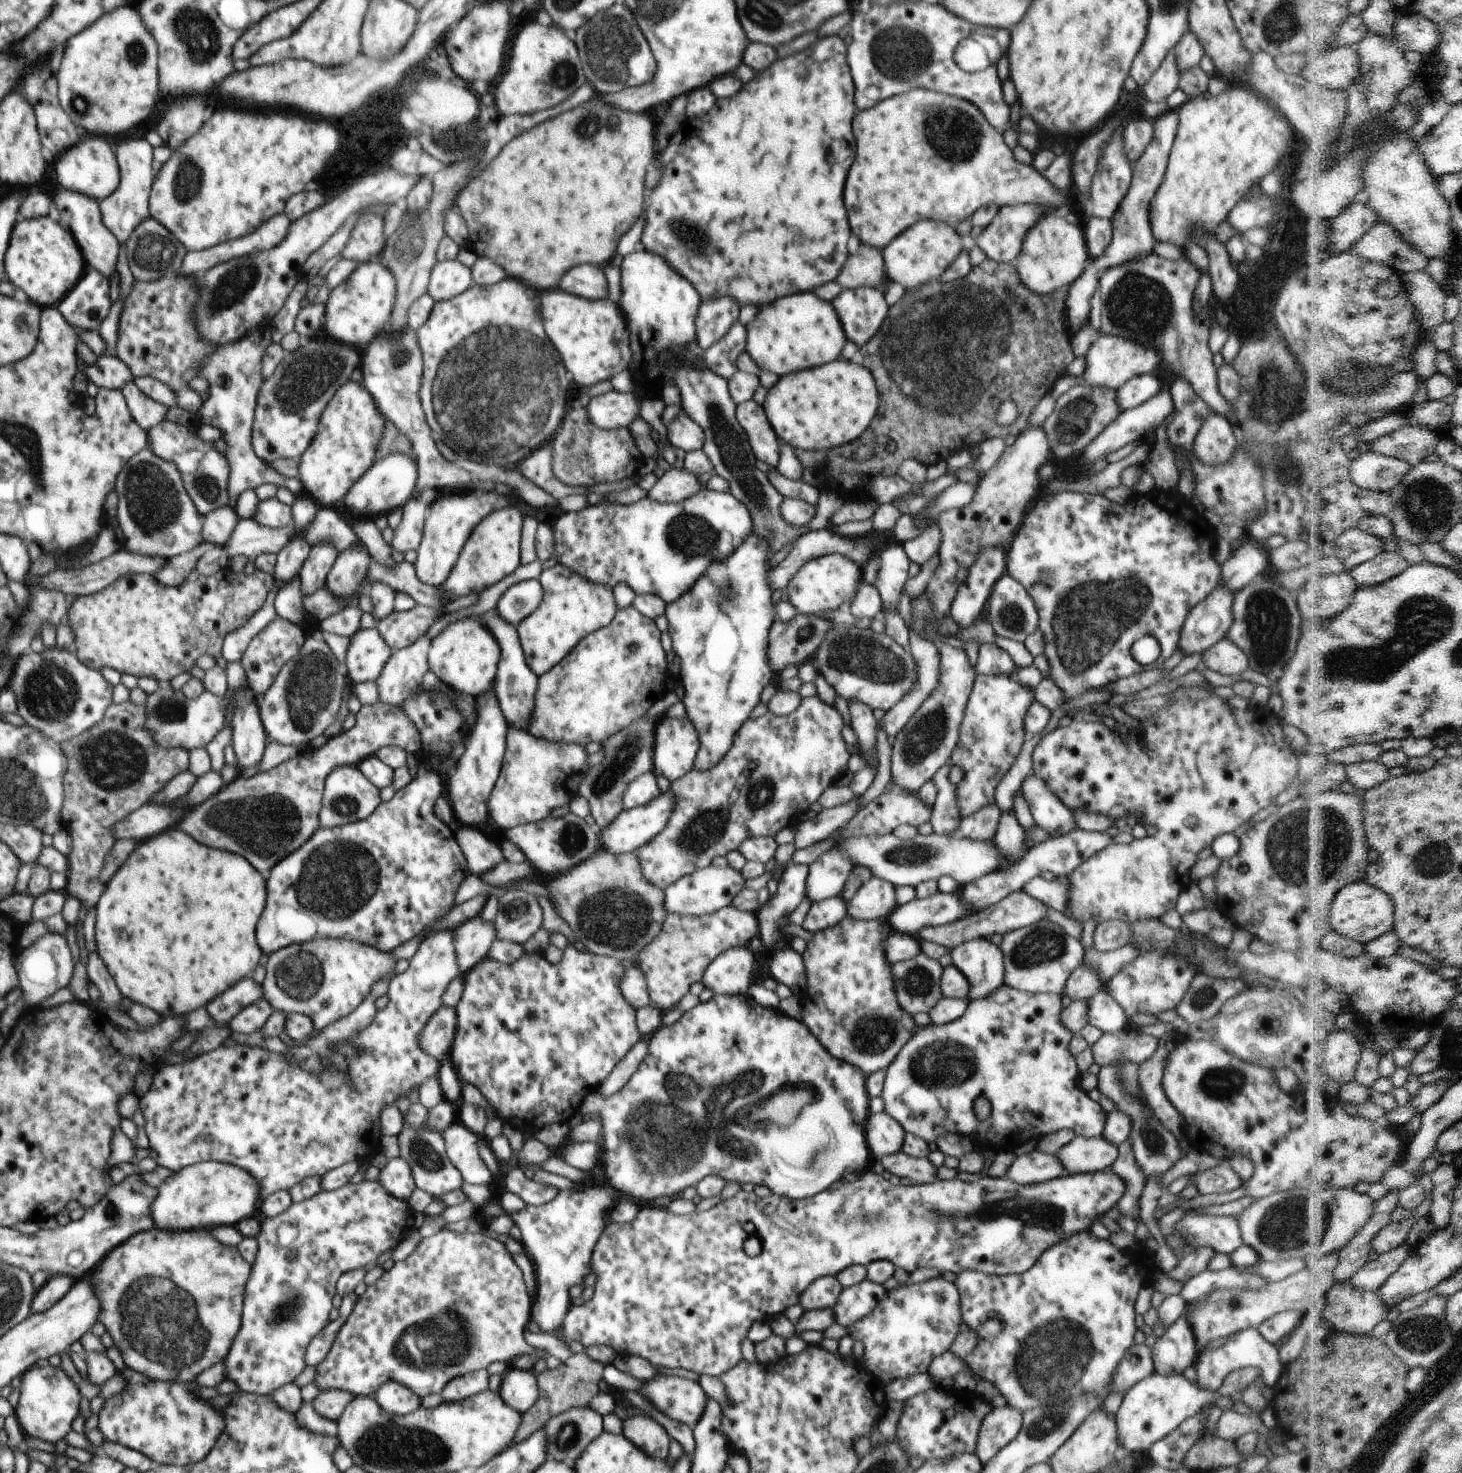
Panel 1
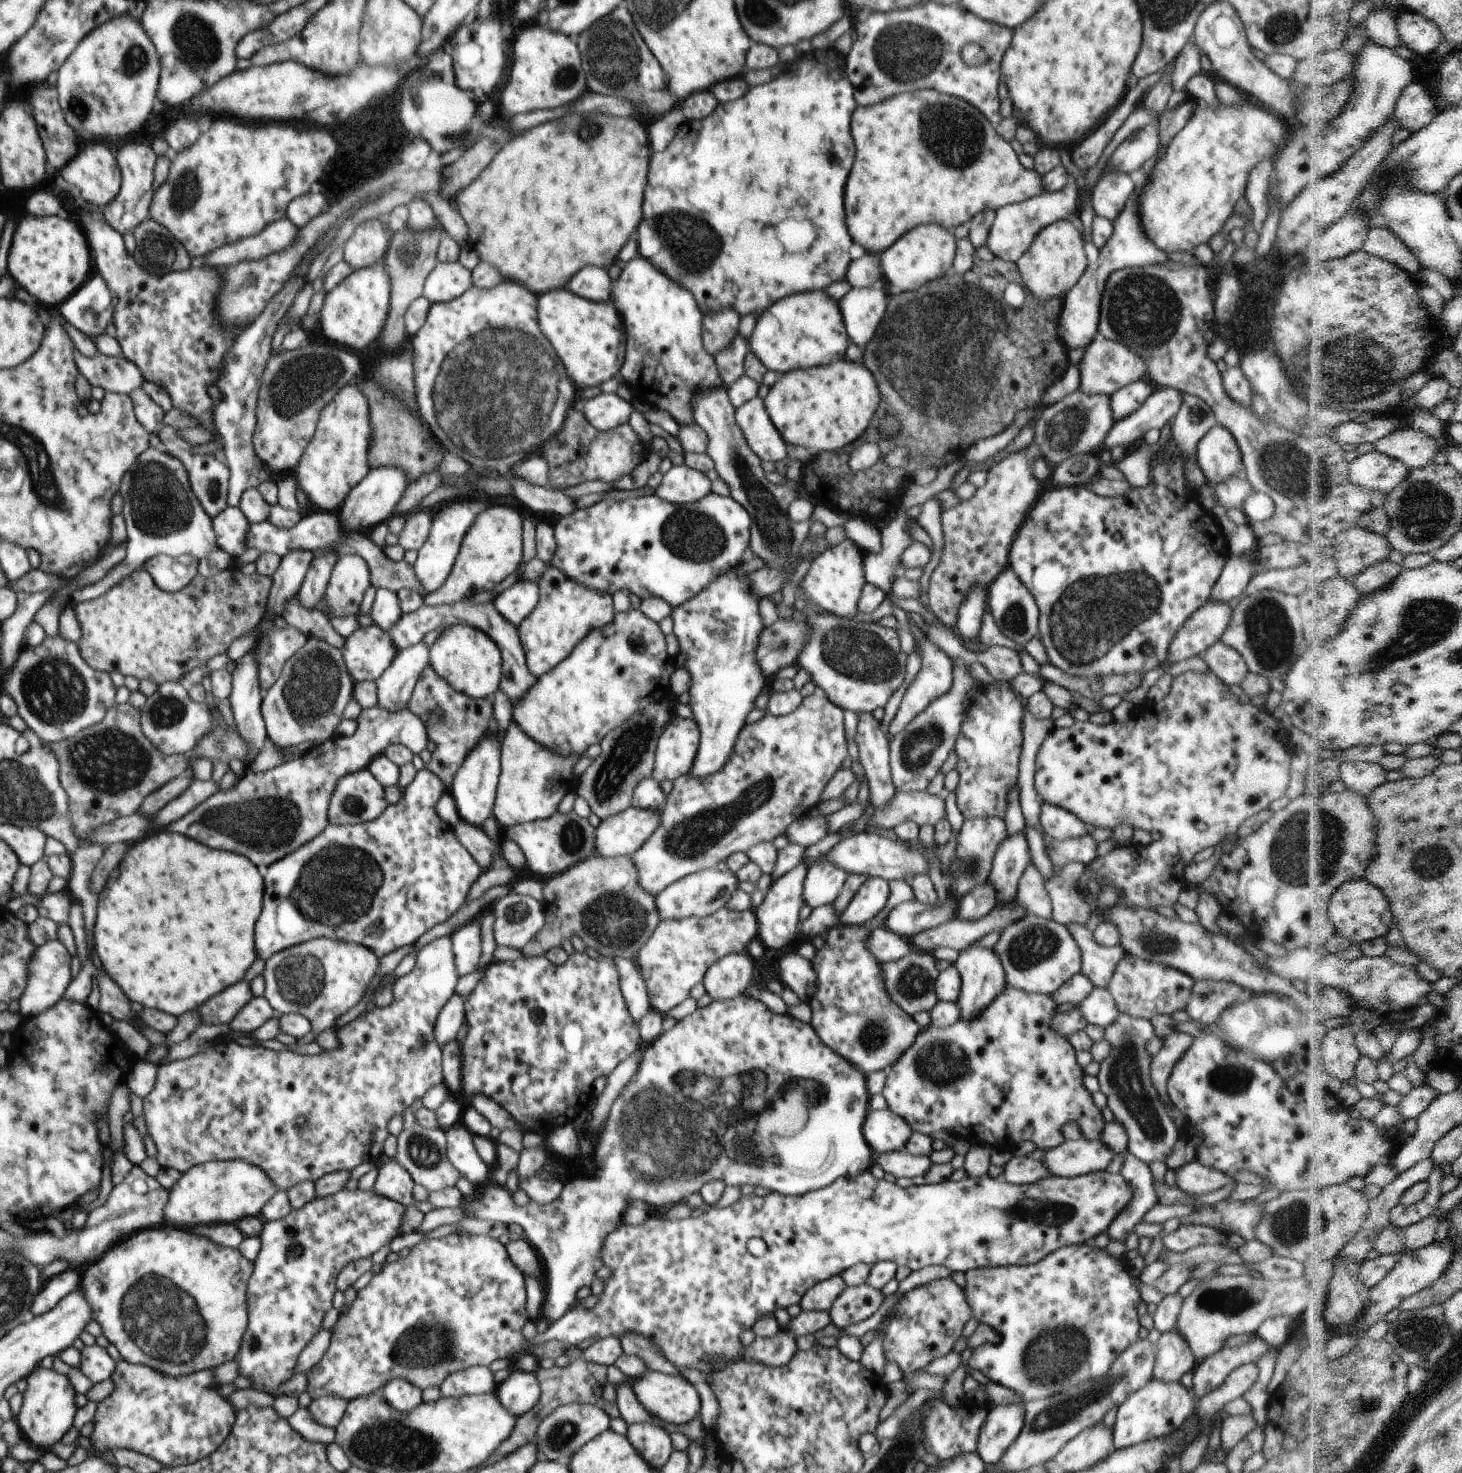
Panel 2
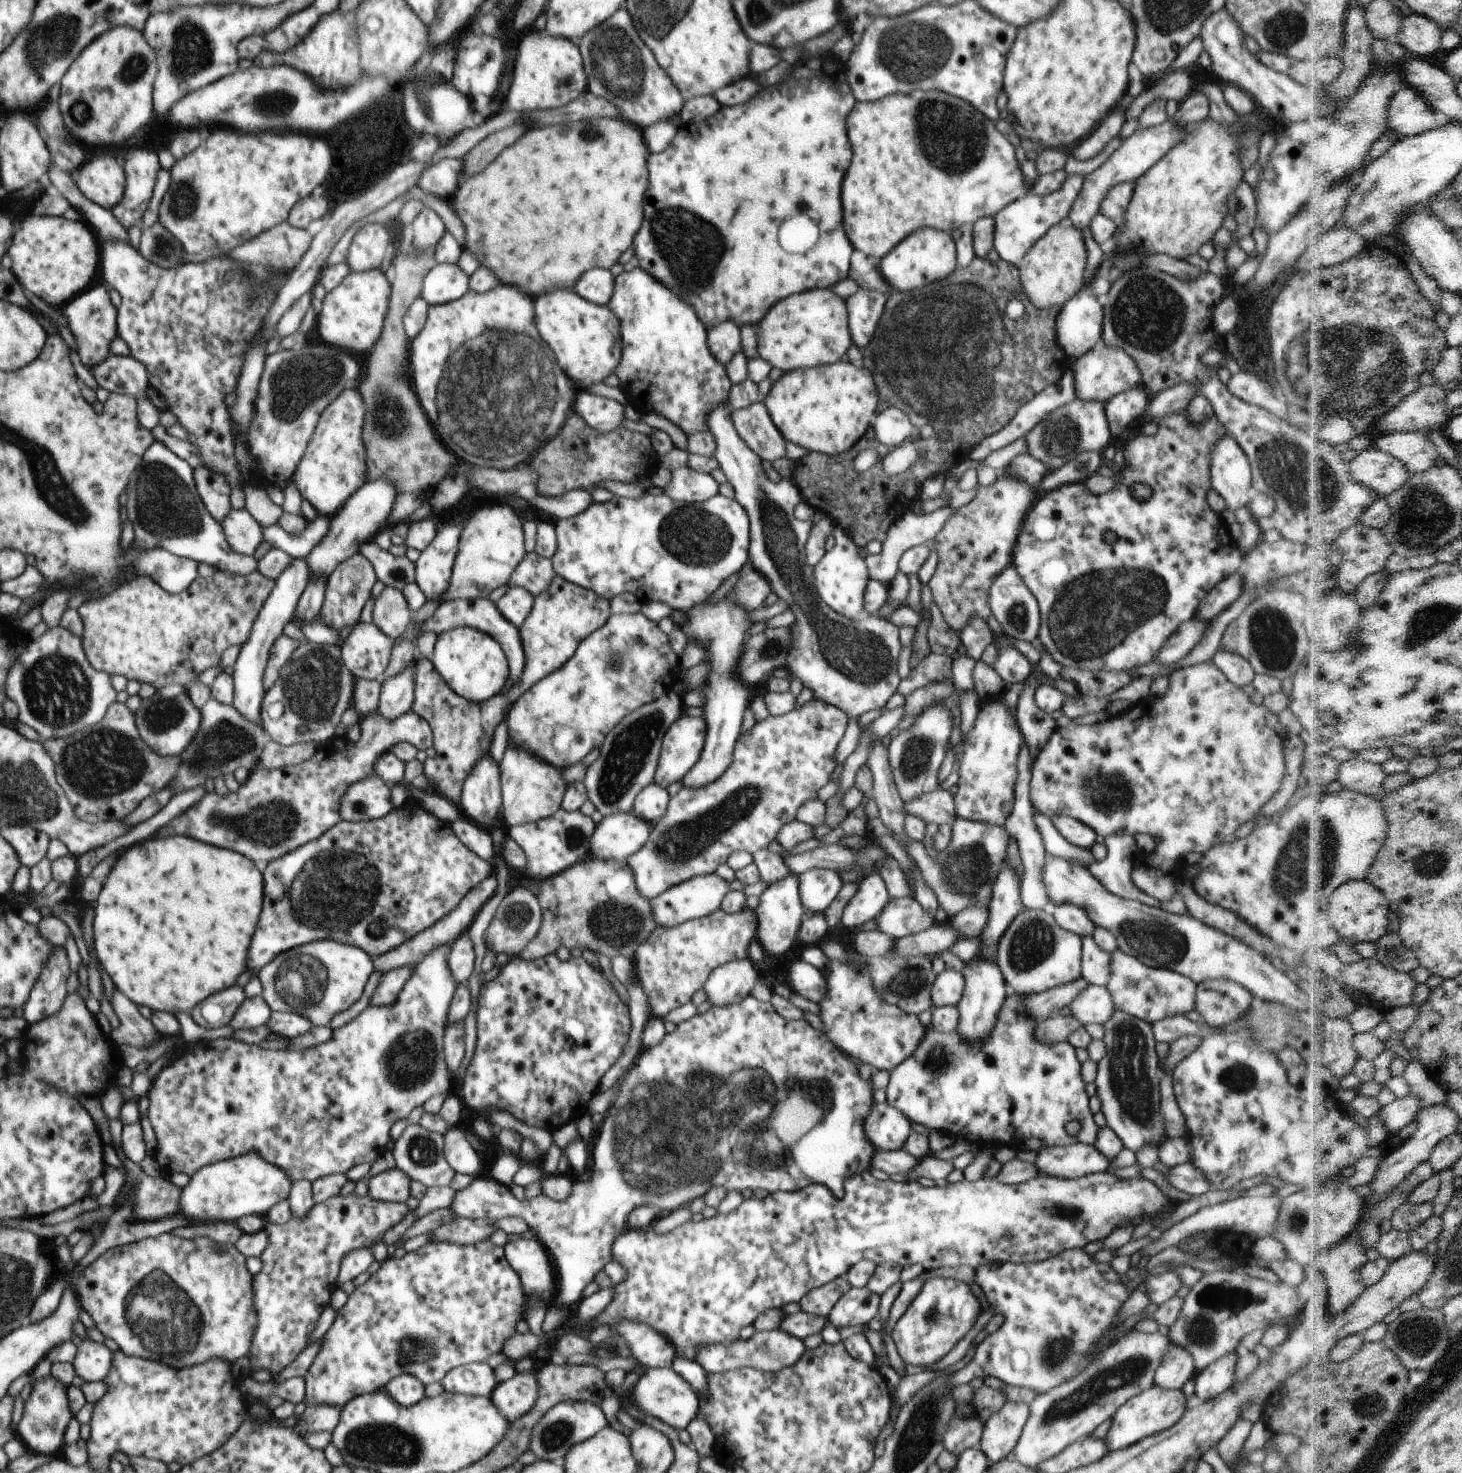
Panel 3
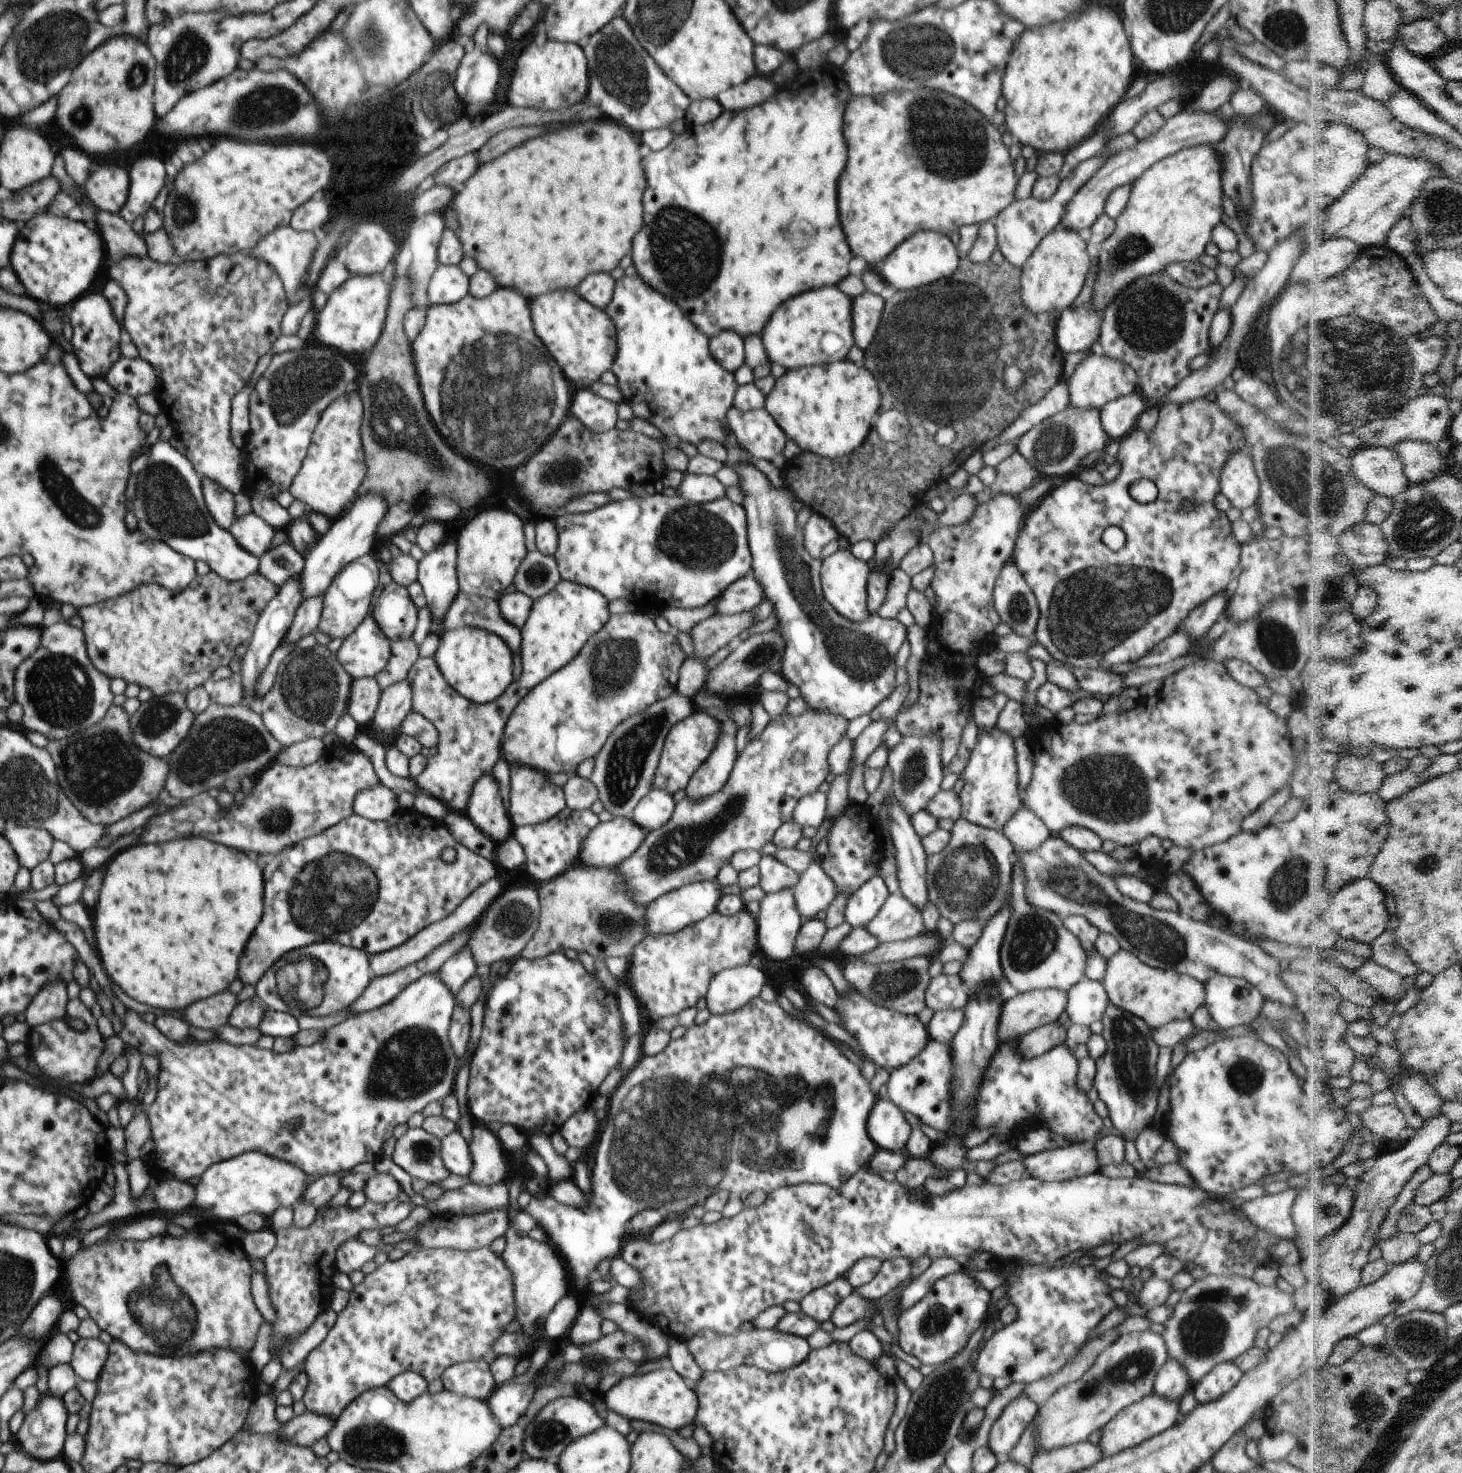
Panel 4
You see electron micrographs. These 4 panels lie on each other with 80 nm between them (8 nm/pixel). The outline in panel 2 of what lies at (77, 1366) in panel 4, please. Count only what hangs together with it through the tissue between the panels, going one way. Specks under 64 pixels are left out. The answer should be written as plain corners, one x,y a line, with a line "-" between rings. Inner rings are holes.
94,1343
83,1347
80,1354
79,1369
86,1378
90,1378
93,1384
111,1378
115,1369
115,1361
105,1348

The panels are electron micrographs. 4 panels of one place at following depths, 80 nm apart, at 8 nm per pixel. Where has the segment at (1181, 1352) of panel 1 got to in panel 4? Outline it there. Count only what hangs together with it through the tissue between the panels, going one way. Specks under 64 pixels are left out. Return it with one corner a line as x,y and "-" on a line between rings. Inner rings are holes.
1168,1360
1158,1371
1153,1392
1165,1399
1180,1402
1182,1395
1192,1387
1187,1370
1177,1360

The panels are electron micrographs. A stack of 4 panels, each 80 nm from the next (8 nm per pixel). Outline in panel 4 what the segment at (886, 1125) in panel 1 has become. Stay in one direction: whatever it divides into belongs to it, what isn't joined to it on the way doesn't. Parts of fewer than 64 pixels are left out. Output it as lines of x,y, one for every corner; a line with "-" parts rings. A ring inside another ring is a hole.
880,1098
871,1108
867,1129
878,1148
894,1152
906,1146
912,1130
903,1110
891,1100

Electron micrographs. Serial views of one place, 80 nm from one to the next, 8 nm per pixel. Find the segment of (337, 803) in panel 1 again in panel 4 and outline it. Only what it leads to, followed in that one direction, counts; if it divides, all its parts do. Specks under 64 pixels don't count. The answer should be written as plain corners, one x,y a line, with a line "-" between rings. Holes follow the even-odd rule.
385,785
360,791
353,800
353,812
371,821
388,820
400,811
398,795

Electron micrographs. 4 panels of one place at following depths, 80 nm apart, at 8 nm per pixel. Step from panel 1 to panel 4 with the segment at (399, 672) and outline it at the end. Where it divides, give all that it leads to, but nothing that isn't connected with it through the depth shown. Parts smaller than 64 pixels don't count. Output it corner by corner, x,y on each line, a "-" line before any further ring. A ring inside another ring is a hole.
400,681
381,691
379,703
369,726
377,731
382,744
387,747
395,742
401,722
411,711
412,693
407,681

